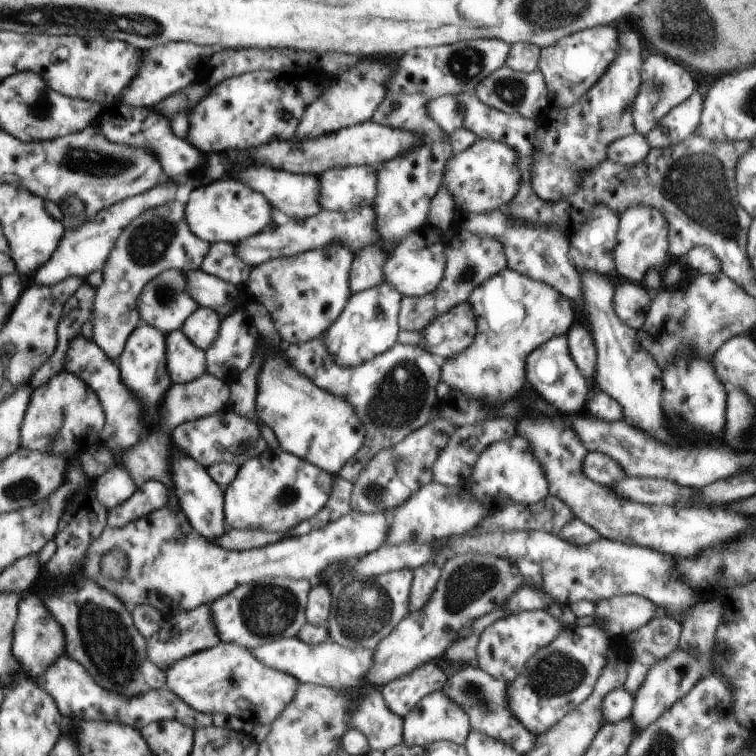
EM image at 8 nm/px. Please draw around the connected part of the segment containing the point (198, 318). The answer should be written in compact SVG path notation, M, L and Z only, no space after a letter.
M200 307L185 321L181 330L194 346L208 350L213 347L221 328L222 316L212 308Z

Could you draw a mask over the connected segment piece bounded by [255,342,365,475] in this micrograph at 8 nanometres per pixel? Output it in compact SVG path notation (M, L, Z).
M286 342L264 359L257 378L256 414L266 426L274 430L282 450L290 450L298 458L339 474L341 468L352 461L365 442L364 424L357 411L345 398L322 390L294 366L286 356Z

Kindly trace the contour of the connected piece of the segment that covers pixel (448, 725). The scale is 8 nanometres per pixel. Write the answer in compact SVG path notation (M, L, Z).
M443 689L431 692L421 698L404 718L404 743L408 746L428 745L436 741L464 745L471 732L469 714L460 703L454 702Z

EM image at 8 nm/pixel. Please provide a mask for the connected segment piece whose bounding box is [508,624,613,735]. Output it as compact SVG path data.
M596 625L564 627L548 646L529 658L522 674L509 683L508 699L513 713L535 735L548 732L592 696L598 678L609 665L612 649L611 636Z

